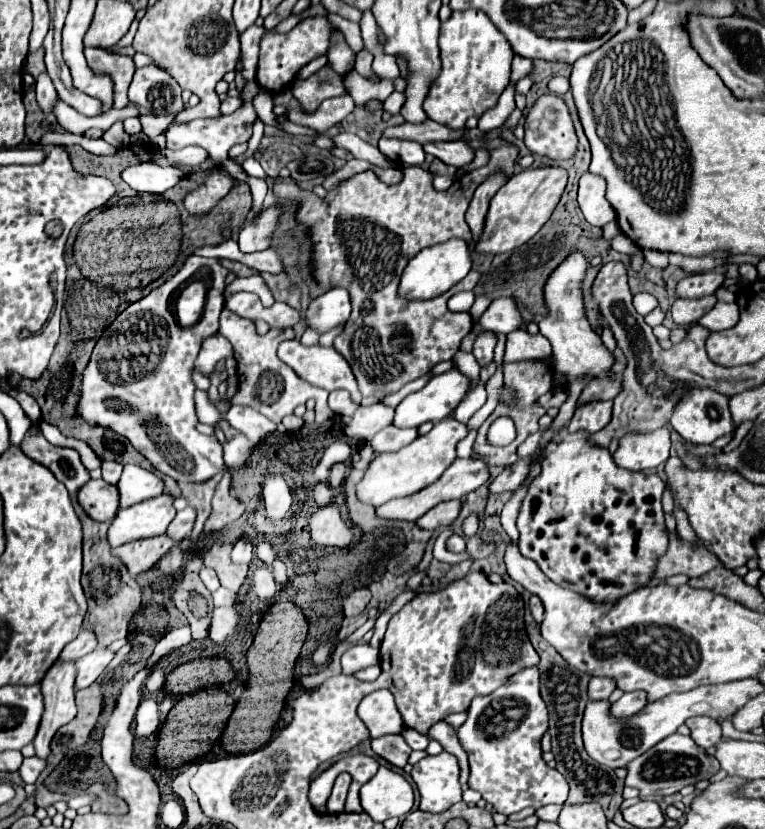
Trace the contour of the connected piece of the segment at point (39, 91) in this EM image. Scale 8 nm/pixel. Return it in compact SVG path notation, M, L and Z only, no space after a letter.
M40 73L36 77L36 99L38 99L38 105L44 109L44 113L50 115L50 109L58 99L58 95L56 95L56 89L52 87L52 79L48 79L46 73Z

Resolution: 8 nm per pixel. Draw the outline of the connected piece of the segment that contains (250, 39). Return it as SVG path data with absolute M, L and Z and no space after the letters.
M252 25L252 27L248 27L248 31L244 31L240 35L244 79L254 79L254 75L256 75L256 65L258 65L258 61L256 61L256 47L258 47L258 43L260 43L260 39L262 39L264 33L266 33L264 27Z

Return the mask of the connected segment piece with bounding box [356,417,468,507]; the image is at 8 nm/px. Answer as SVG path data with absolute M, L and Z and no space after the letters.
M446 417L434 425L434 429L426 435L416 437L410 445L402 447L396 453L380 453L368 467L364 479L356 485L358 499L364 503L370 503L374 507L380 507L382 503L396 499L396 497L406 497L412 495L436 479L452 465L456 459L456 445L468 435L468 425L456 421L454 417Z

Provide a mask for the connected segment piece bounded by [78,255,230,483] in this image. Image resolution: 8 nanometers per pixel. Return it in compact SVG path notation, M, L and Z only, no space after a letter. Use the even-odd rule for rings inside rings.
M188 257L184 267L164 285L154 289L144 299L128 305L114 323L98 339L90 363L82 379L82 397L78 403L80 415L88 423L98 423L114 429L130 439L130 443L164 475L176 481L208 481L224 469L222 443L214 435L196 431L196 409L192 381L194 361L200 345L210 335L218 333L220 311L224 309L224 289L228 269L216 259ZM200 267L214 267L214 281L208 289L204 317L194 325L182 329L170 311L170 297L176 289L192 279ZM160 311L160 313L146 313Z

